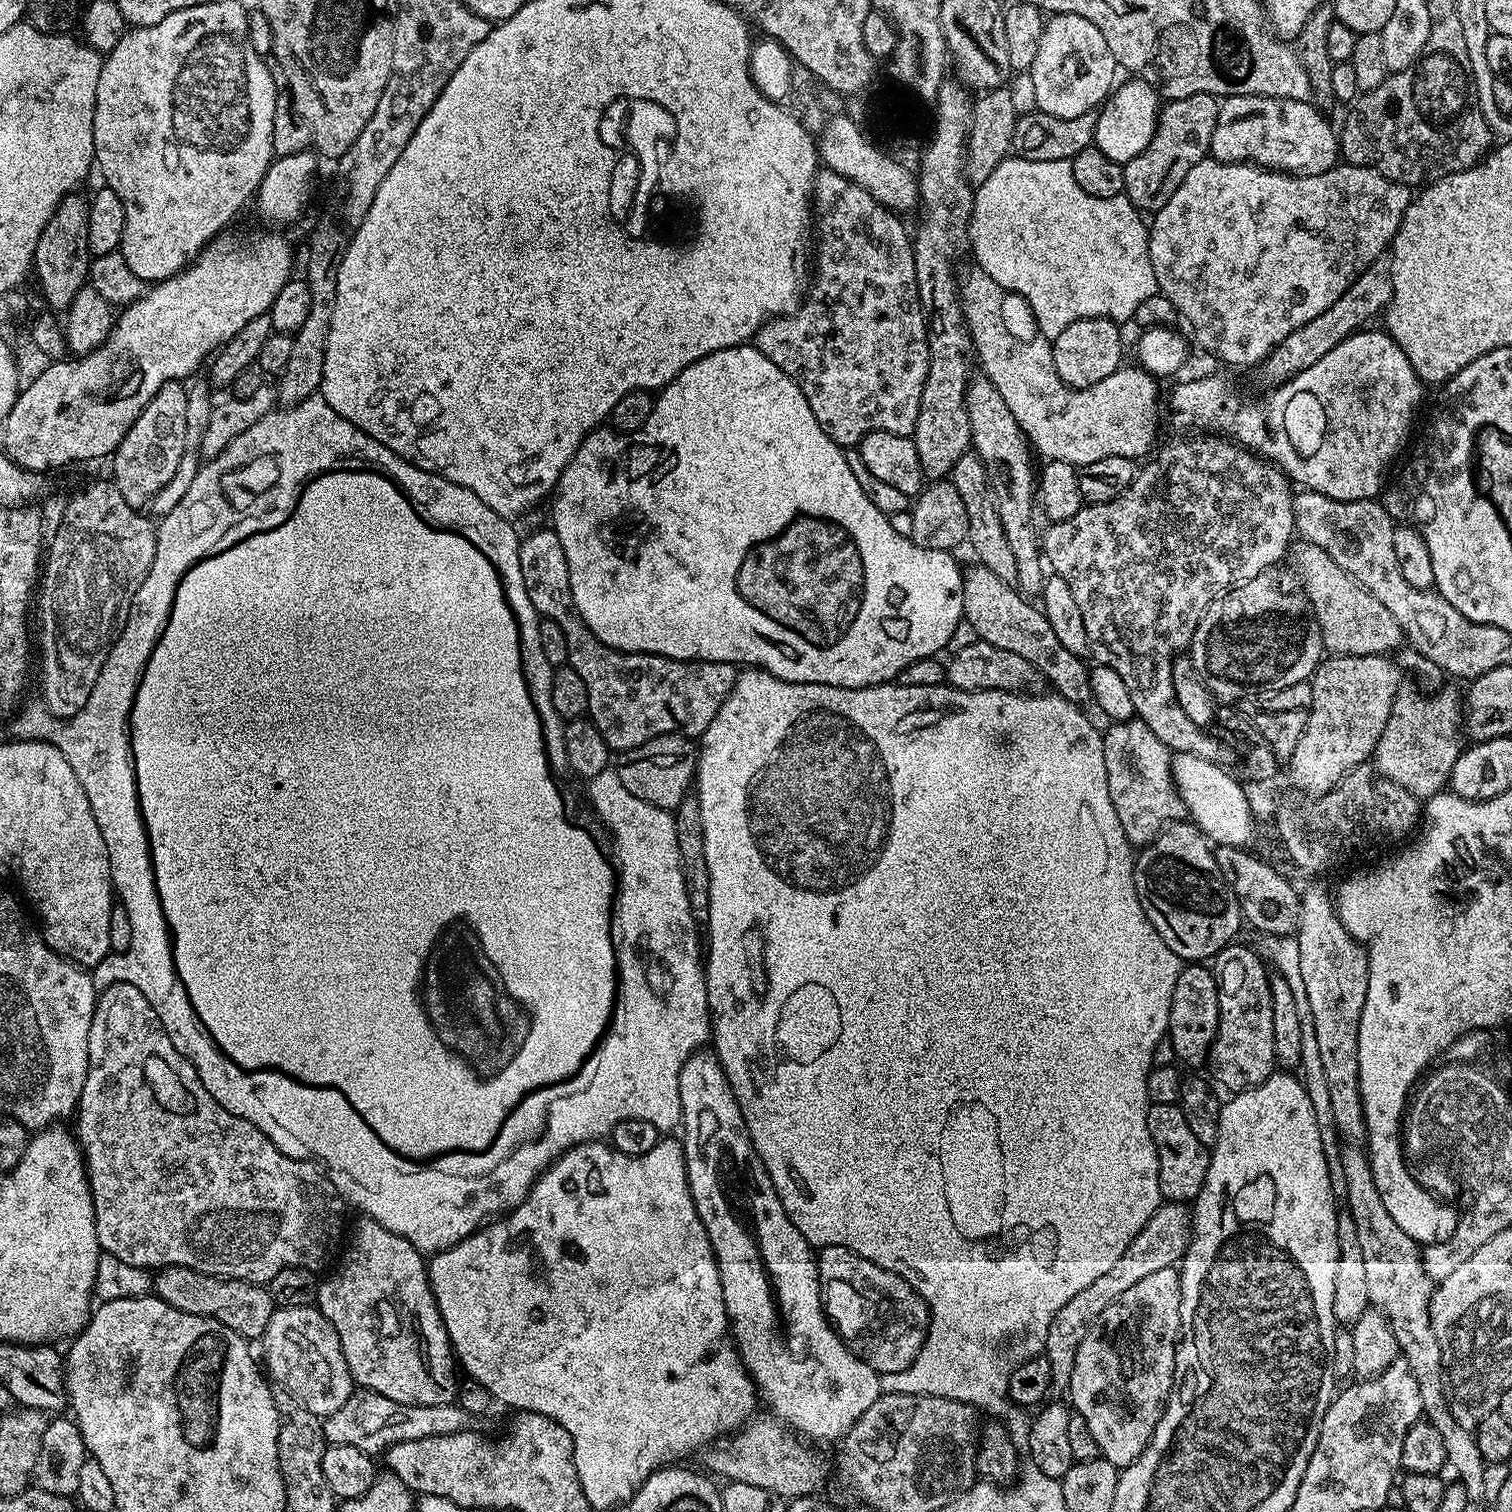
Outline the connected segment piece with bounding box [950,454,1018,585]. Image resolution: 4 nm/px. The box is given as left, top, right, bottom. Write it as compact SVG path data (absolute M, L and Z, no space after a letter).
M965 454L962 458L958 458L958 462L952 467L950 479L954 490L958 490L958 495L962 497L962 502L966 506L967 543L972 544L972 552L976 555L975 559L982 566L986 566L986 570L998 574L998 578L1002 578L1002 582L1015 585L1018 570L1015 569L1014 553L1010 550L1006 533L1002 530L1002 521L998 518L996 500L992 497L992 487L988 481L986 466L981 462L979 456Z

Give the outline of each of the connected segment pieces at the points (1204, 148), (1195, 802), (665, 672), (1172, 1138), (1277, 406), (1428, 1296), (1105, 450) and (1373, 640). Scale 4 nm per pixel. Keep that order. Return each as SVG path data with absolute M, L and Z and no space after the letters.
M1190 94L1190 98L1169 100L1160 109L1156 120L1154 136L1142 154L1138 154L1130 163L1124 165L1123 195L1141 213L1155 214L1158 209L1182 186L1182 178L1198 166L1209 155L1214 126L1218 122L1220 104L1217 97L1210 94Z
M1175 753L1172 757L1172 777L1182 802L1186 802L1191 823L1198 825L1213 845L1251 845L1252 804L1244 788L1228 773L1227 767L1211 764L1198 754Z
M551 527L540 528L521 539L518 566L522 566L522 582L526 582L526 594L530 594L537 613L558 622L562 634L566 634L567 667L578 670L586 685L587 715L609 749L621 754L659 735L680 733L691 738L704 735L734 686L737 665L717 660L675 660L606 646L582 622L574 606L566 550L562 550L562 542L558 542L558 534Z
M1179 1103L1152 1104L1148 1110L1148 1129L1150 1138L1158 1150L1158 1182L1160 1195L1168 1202L1192 1202L1206 1182L1206 1170L1210 1159L1209 1145L1198 1142L1190 1126L1186 1123L1186 1114L1182 1114Z
M1361 330L1352 333L1338 346L1334 346L1334 350L1330 350L1330 354L1318 358L1318 362L1314 362L1314 366L1302 370L1296 376L1291 376L1283 384L1275 385L1269 391L1272 393L1269 394L1268 400L1244 400L1240 404L1240 396L1236 393L1235 386L1224 376L1200 376L1197 380L1188 380L1185 384L1178 385L1172 392L1172 424L1176 428L1193 428L1196 431L1193 433L1196 434L1219 434L1221 437L1239 444L1241 448L1247 448L1248 451L1256 453L1265 461L1275 464L1293 485L1309 492L1317 492L1330 497L1332 500L1370 500L1379 497L1382 492L1380 479L1383 478L1388 463L1403 450L1404 443L1406 443L1405 448L1409 443L1408 431L1412 428L1412 419L1416 416L1416 407L1419 406L1426 388L1418 378L1414 366L1410 366L1410 358L1406 358L1406 354L1402 354L1402 346L1398 346L1398 342L1394 342L1387 331L1368 331Z
M1353 1143L1341 1147L1341 1164L1346 1178L1346 1210L1354 1219L1359 1245L1363 1253L1368 1301L1387 1317L1391 1332L1398 1342L1401 1357L1410 1366L1418 1382L1422 1397L1423 1415L1440 1434L1445 1443L1447 1465L1457 1474L1457 1481L1466 1490L1471 1505L1482 1504L1484 1496L1485 1462L1478 1451L1475 1435L1458 1424L1450 1414L1448 1400L1444 1394L1444 1367L1441 1364L1441 1347L1434 1334L1429 1318L1429 1302L1432 1300L1434 1282L1424 1269L1423 1255L1419 1245L1391 1217L1383 1205L1382 1196L1374 1183L1365 1151Z
M973 270L965 280L963 277L960 284L960 305L964 311L964 323L972 334L975 359L980 359L980 364L984 367L981 368L983 375L996 387L998 394L1002 394L1006 406L1010 406L1010 414L1014 414L1014 422L1018 422L1033 449L1039 455L1041 452L1045 461L1061 460L1083 466L1098 462L1101 458L1115 456L1136 460L1140 456L1147 457L1153 451L1156 423L1160 420L1160 392L1156 389L1156 376L1149 375L1136 366L1122 366L1094 386L1072 388L1069 384L1064 384L1062 378L1058 378L1054 370L1052 341L1040 333L1030 306L1021 296L998 286L990 274Z
M1304 542L1296 552L1296 568L1300 571L1302 591L1312 604L1312 612L1320 623L1325 649L1337 656L1383 656L1392 654L1399 644L1405 643L1404 632L1394 622L1394 614L1371 596L1357 580L1326 550Z

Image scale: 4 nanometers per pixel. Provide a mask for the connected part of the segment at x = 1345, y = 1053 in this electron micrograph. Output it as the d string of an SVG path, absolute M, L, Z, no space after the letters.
M1310 886L1301 891L1296 937L1302 979L1316 1023L1316 1039L1330 1090L1335 1126L1341 1137L1358 1142L1367 1135L1358 1078L1358 1026L1369 986L1367 949L1342 926L1335 901L1322 886Z

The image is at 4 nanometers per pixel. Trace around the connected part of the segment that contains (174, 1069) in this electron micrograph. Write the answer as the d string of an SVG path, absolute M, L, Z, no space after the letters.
M118 982L111 984L108 988L103 989L96 997L96 1009L92 1015L90 1022L90 1034L88 1035L88 1073L86 1074L86 1082L82 1086L82 1094L80 1095L80 1103L78 1105L78 1117L80 1121L74 1127L75 1135L78 1137L78 1143L84 1153L84 1162L88 1165L88 1181L92 1187L92 1201L94 1202L94 1218L96 1219L96 1237L100 1243L101 1249L107 1255L122 1258L122 1262L130 1262L130 1266L138 1266L149 1270L159 1270L168 1268L172 1264L184 1264L188 1268L193 1268L199 1272L208 1272L211 1276L222 1276L230 1280L244 1280L248 1284L267 1285L268 1281L274 1278L274 1274L278 1274L287 1268L301 1268L302 1264L309 1256L310 1252L319 1255L320 1242L322 1241L321 1226L318 1229L313 1228L313 1210L317 1206L335 1205L338 1200L338 1193L334 1182L328 1177L328 1173L320 1167L319 1164L311 1160L295 1160L286 1154L282 1154L282 1150L278 1150L278 1146L274 1146L274 1142L270 1142L270 1138L266 1138L266 1134L262 1134L262 1130L258 1130L258 1126L254 1126L250 1122L246 1122L242 1118L238 1118L234 1114L230 1114L230 1110L226 1110L217 1102L210 1094L210 1090L206 1090L206 1086L202 1086L202 1078L198 1078L196 1068L192 1061L188 1060L182 1054L178 1054L178 1050L174 1050L174 1042L170 1042L170 1038L166 1034L166 1030L162 1026L162 1022L158 1018L158 1014L154 1010L154 1006L150 1006L150 1002L146 1002L146 998L142 994L142 990L138 990L138 986L130 986L126 982Z

